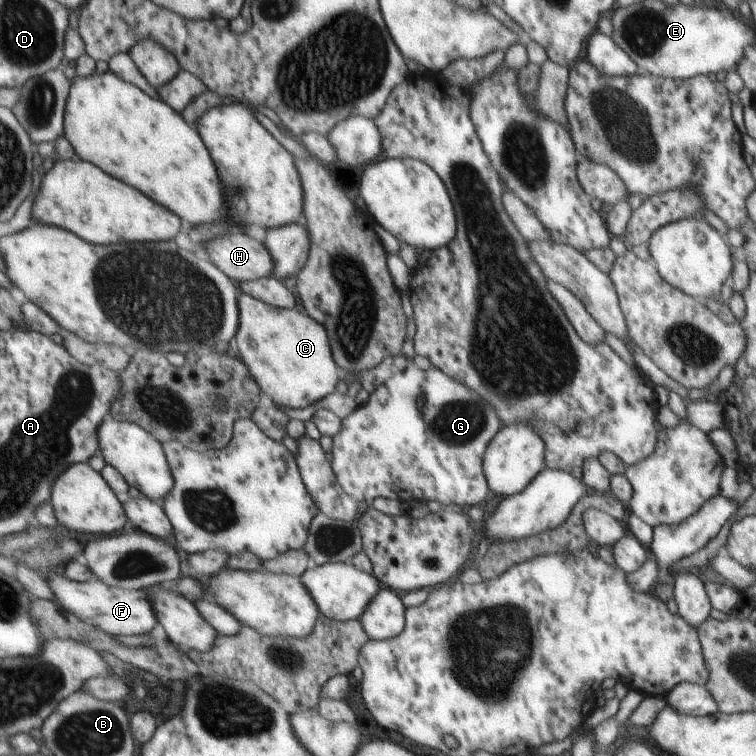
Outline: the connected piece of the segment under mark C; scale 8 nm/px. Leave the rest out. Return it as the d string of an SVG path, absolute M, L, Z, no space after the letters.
M241 293L240 326L234 336L237 344L238 358L256 382L261 395L269 397L278 408L303 408L311 402L317 402L330 395L337 384L337 366L333 362L328 334L324 326L313 320L307 313L299 312L295 307L277 308L264 301Z

